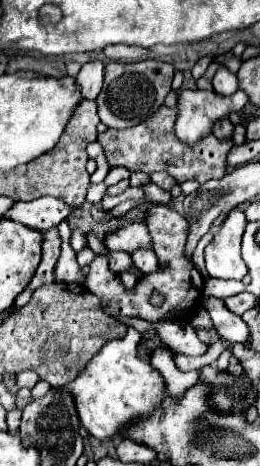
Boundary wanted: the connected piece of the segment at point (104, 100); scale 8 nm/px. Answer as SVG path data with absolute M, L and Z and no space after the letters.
M143 60L143 62L109 62L105 66L105 82L103 90L97 96L99 118L109 128L127 128L147 120L157 108L163 106L165 96L171 92L173 66L159 60Z

